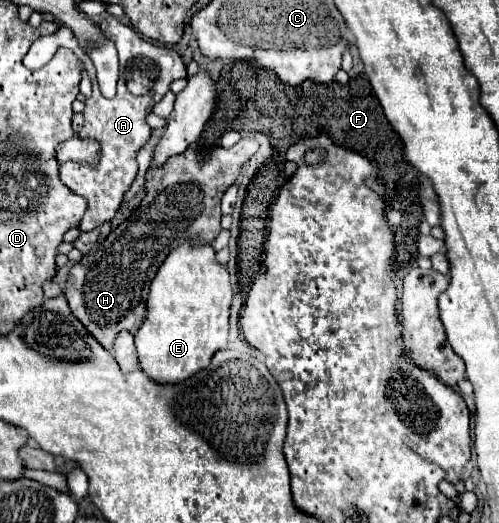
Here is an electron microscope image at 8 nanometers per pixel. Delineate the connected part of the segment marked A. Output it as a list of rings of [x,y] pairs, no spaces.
[[[114,18],[102,20],[100,28],[102,28],[102,32],[106,32],[106,36],[114,38],[116,48],[118,48],[118,58],[120,58],[118,92],[112,100],[106,100],[100,94],[98,84],[96,84],[94,66],[85,57],[86,52],[76,44],[72,30],[66,26],[60,26],[54,36],[44,36],[44,38],[36,40],[23,58],[23,64],[27,68],[36,70],[51,60],[58,46],[64,46],[64,48],[70,48],[78,58],[81,54],[82,62],[88,70],[88,76],[92,78],[92,96],[86,98],[86,102],[84,102],[84,128],[78,132],[78,136],[92,138],[100,144],[100,162],[96,166],[91,166],[69,161],[59,168],[60,180],[72,192],[84,196],[88,202],[86,214],[84,214],[82,222],[78,224],[78,228],[82,232],[90,232],[114,218],[114,214],[124,198],[124,192],[132,186],[132,182],[138,174],[136,152],[146,144],[146,140],[150,138],[150,132],[152,132],[144,118],[150,114],[152,104],[156,104],[170,90],[172,80],[186,78],[186,66],[174,48],[152,44],[152,42],[140,38],[130,26],[126,26]]]

